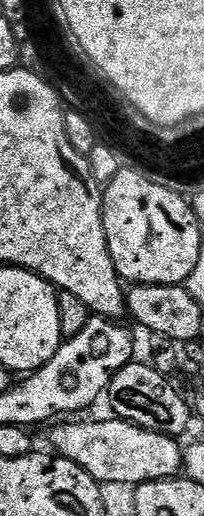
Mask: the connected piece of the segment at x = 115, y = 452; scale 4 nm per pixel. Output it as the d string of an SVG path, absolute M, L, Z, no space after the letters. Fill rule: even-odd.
M109 417L95 423L58 421L49 428L50 443L61 458L80 465L99 485L149 483L151 479L173 479L183 470L184 447L175 436L144 429L127 419Z

